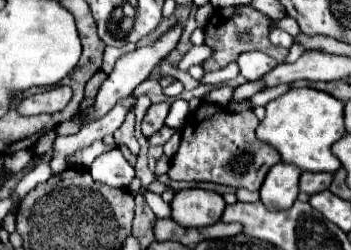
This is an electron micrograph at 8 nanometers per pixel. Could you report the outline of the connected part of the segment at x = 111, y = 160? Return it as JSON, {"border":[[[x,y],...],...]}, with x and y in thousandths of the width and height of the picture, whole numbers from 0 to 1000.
{"border":[[[339,592],[311,600],[271,632],[271,648],[248,680],[271,720],[322,752],[362,752],[373,712],[385,704],[379,664],[350,632]]]}

